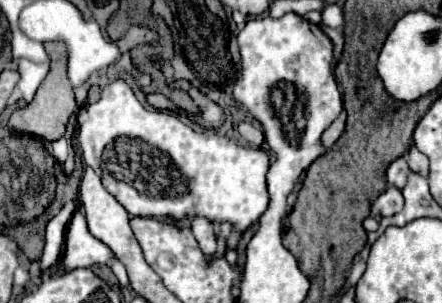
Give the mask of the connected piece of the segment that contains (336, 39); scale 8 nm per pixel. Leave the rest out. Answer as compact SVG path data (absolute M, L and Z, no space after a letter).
M325 26L325 34L331 38L331 42L334 46L333 60L339 60L343 51L343 32L341 32L341 30L333 30L333 28L327 28L327 26Z

